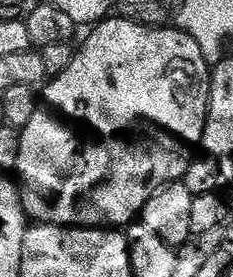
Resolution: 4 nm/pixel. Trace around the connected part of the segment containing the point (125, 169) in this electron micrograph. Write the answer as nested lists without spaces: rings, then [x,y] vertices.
[[[107,18],[93,25],[89,32],[90,37],[83,42],[82,49],[75,56],[71,43],[57,43],[40,50],[44,58],[47,77],[53,79],[44,88],[44,110],[32,114],[32,122],[28,122],[28,126],[21,129],[16,176],[18,174],[17,179],[20,181],[22,207],[25,208],[26,215],[31,221],[39,224],[60,224],[72,228],[118,230],[123,226],[135,223],[141,217],[148,198],[152,198],[152,194],[156,194],[166,185],[181,181],[183,174],[188,170],[192,159],[190,144],[201,145],[202,135],[206,129],[206,115],[210,105],[210,73],[212,68],[211,65],[206,63],[198,43],[187,32],[183,32],[177,26],[153,28],[152,26],[137,24],[131,20]]]

